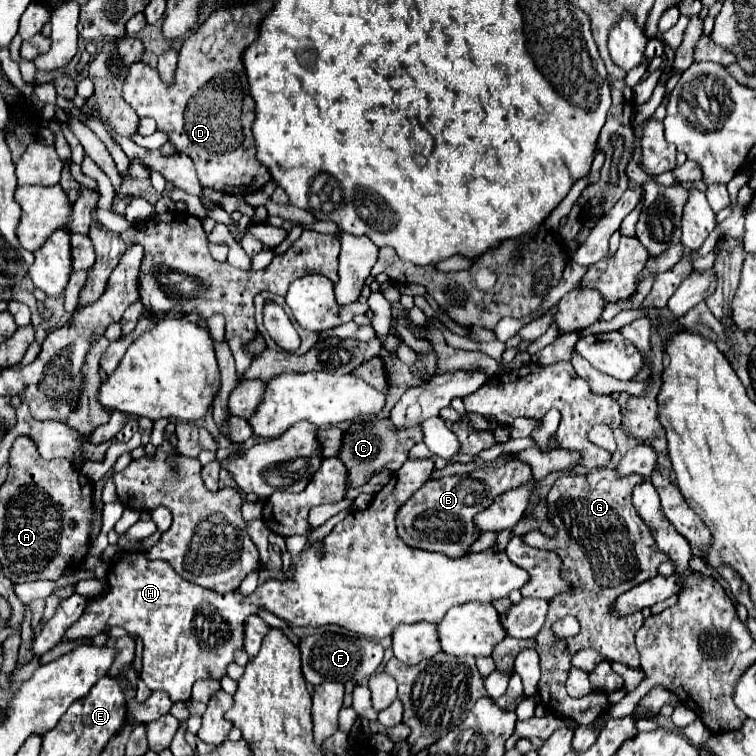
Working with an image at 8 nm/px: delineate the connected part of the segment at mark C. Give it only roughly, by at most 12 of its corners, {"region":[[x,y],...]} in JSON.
{"region":[[390,418],[354,420],[342,428],[336,458],[348,488],[382,470],[396,472],[420,428]]}

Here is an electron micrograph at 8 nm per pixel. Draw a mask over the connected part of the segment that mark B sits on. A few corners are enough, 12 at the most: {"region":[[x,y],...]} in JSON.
{"region":[[526,462],[428,480],[396,512],[398,538],[460,558],[474,516],[532,482]]}

